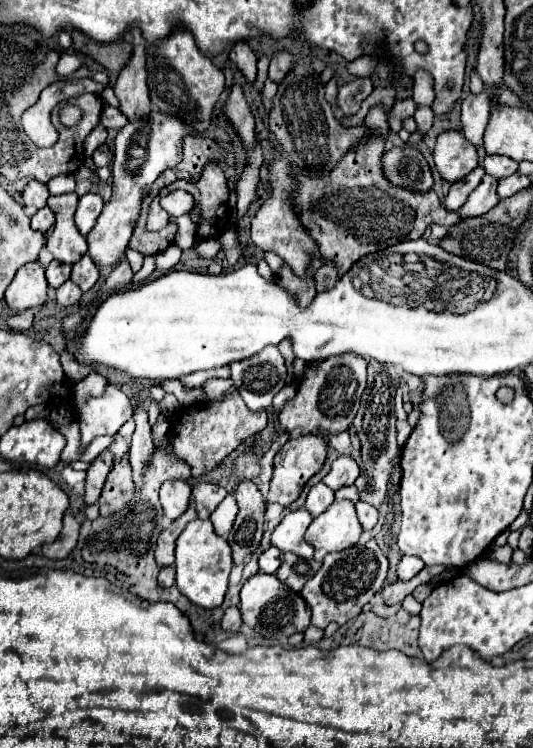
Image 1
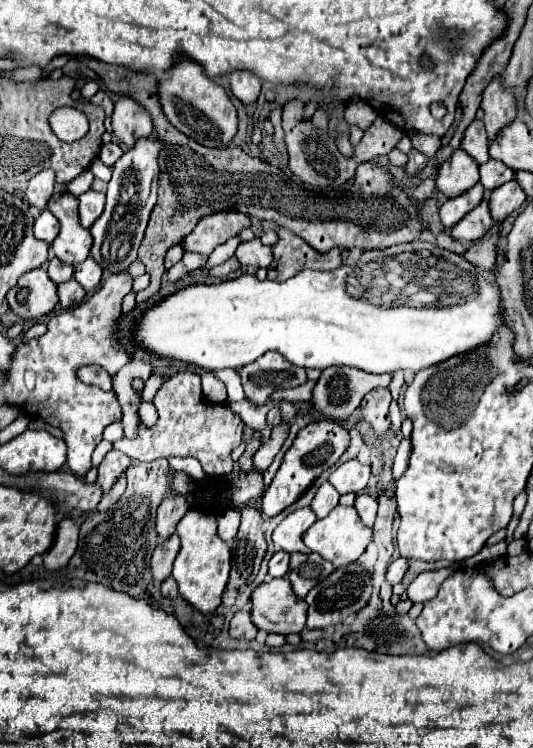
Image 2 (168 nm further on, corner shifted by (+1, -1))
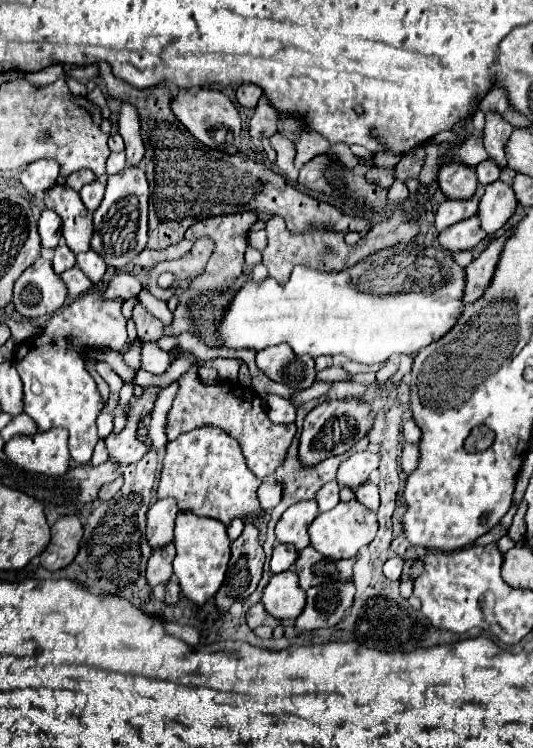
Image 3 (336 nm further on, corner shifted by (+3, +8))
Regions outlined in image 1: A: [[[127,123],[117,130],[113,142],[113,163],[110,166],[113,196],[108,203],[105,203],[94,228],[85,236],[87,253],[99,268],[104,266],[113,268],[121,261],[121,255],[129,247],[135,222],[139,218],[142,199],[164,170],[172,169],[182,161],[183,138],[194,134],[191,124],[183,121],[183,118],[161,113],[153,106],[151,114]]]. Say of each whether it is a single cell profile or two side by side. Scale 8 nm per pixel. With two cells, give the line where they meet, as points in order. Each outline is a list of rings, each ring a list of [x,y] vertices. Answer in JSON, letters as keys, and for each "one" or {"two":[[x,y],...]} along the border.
{"A":"one"}

